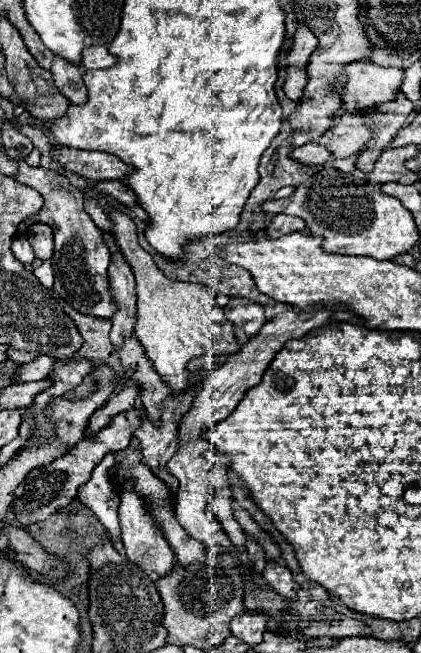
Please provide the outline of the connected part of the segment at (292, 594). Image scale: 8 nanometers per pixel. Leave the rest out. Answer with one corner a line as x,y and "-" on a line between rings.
266,561
266,569
264,569
264,581
282,597
286,599
296,599
296,591
300,589
300,585
292,579
292,573
288,571
286,565
280,565
276,561

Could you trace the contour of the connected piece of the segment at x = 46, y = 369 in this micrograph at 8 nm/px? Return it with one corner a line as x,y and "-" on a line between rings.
38,355
34,361
22,365
22,369
18,371
14,381
40,381
46,379
48,373
54,369
56,359
48,357
48,355

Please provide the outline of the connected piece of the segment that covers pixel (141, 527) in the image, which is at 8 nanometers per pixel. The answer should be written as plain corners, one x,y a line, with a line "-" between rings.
126,483
126,487
120,491
120,507
118,507
118,519
120,519
120,531
122,531
122,543
126,557
136,563
140,569
144,569
152,579
168,575
174,565
176,557
172,553
172,547
160,533
160,529
154,525
154,521
148,517
142,499
132,491
132,483

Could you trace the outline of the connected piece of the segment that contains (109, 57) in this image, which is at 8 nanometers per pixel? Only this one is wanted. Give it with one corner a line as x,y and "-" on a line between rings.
96,45
96,47
88,47
84,51
82,65
86,69
104,69
104,67
116,65
116,57
108,51
106,45

